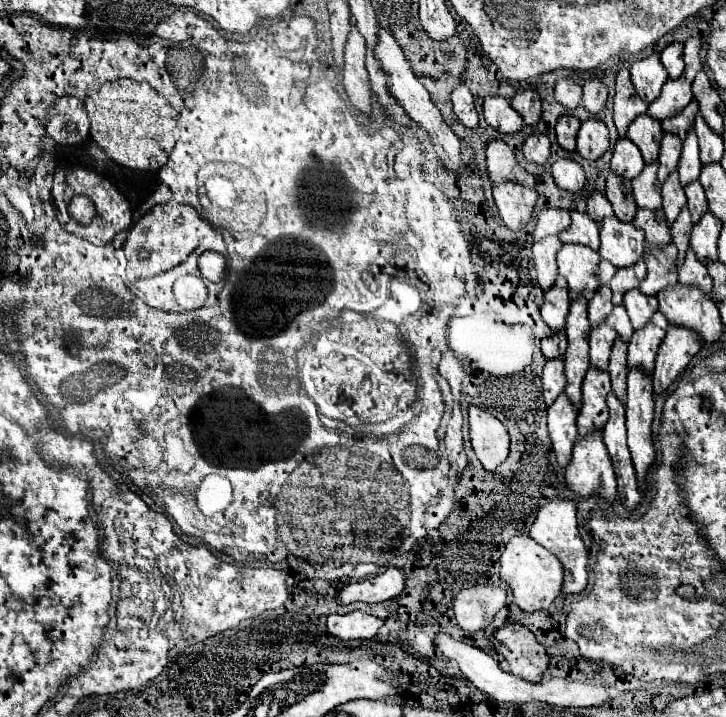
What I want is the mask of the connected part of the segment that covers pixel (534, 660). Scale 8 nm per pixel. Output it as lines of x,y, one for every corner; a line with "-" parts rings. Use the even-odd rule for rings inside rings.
507,624
493,636
499,666
527,682
539,682
549,666
545,648
537,642
533,632
521,624

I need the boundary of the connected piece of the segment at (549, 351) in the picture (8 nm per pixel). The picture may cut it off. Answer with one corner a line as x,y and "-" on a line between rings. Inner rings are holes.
557,332
549,338
545,338
541,342
541,350
543,350
543,356
545,360
551,360
551,358
561,358
567,350
567,338
565,338
565,332

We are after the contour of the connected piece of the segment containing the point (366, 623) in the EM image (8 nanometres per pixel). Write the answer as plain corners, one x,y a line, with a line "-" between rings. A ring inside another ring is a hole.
349,612
343,616
329,616
327,630
331,636
341,640
367,640
373,638
383,622
365,612

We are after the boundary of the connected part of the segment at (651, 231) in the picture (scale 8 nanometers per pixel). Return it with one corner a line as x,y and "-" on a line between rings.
637,210
635,228
641,228
645,232
645,242
653,246
665,246
671,242
671,232
667,228
667,222
663,218
663,212
653,212
653,210

